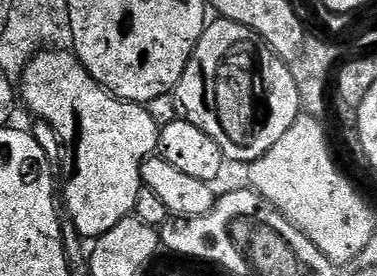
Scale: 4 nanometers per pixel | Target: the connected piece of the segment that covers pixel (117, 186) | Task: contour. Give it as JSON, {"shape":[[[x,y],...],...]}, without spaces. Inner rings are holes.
{"shape":[[[46,48],[41,52],[35,53],[26,64],[26,70],[22,74],[20,81],[20,98],[26,101],[26,106],[35,115],[35,119],[43,122],[49,122],[58,134],[63,151],[70,156],[70,171],[66,174],[66,188],[64,194],[66,196],[66,206],[64,202],[64,210],[68,213],[68,220],[75,224],[76,232],[83,240],[97,240],[100,236],[104,236],[104,232],[112,232],[112,228],[116,228],[116,224],[120,224],[120,220],[131,217],[137,208],[137,197],[142,184],[142,166],[152,157],[158,148],[158,136],[160,127],[156,120],[149,114],[147,107],[140,102],[125,102],[123,98],[118,98],[116,95],[105,90],[96,79],[87,72],[84,64],[78,58],[78,55],[71,52],[69,49]]]}

